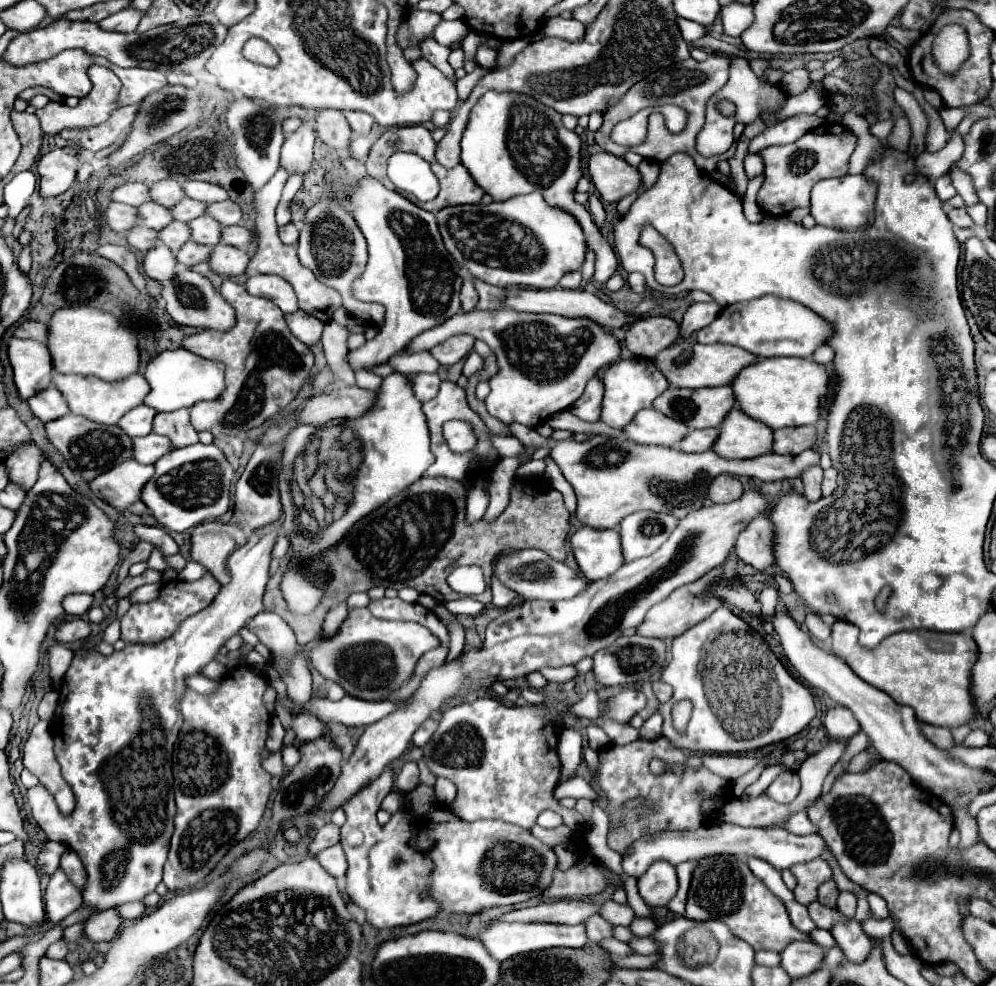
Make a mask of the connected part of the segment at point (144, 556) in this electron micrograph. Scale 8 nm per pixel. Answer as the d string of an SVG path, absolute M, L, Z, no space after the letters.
M138 542L138 544L134 546L134 550L126 556L126 560L120 564L120 568L128 570L134 562L144 562L144 560L148 560L148 556L150 556L152 550L154 550L154 546L146 544L146 542Z

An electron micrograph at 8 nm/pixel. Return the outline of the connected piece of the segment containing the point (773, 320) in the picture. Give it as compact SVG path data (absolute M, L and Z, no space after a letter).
M772 294L754 298L750 302L726 306L710 326L696 332L700 344L716 344L716 342L734 344L744 350L750 350L752 354L758 354L760 358L770 358L770 356L810 358L814 350L826 344L832 336L834 336L834 326L830 326L826 318L808 310L804 304L778 298Z

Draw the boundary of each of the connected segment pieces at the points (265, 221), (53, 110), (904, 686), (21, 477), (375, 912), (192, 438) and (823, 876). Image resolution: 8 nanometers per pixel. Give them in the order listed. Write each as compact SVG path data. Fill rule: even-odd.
M278 168L278 172L270 178L270 182L256 192L256 210L258 210L258 216L256 216L256 232L258 232L258 252L252 256L250 260L250 266L246 270L248 276L252 274L276 274L280 278L284 278L286 282L292 284L296 296L298 296L298 304L304 312L308 314L314 314L316 318L330 318L332 312L336 308L340 308L342 300L340 300L340 294L334 290L334 288L328 288L324 286L322 282L318 282L312 274L312 270L304 268L298 260L298 254L296 254L296 246L286 246L280 242L278 238L278 230L276 230L276 222L274 222L274 208L278 206L280 202L280 196L282 196L282 188L288 180L288 170L286 168Z
M92 66L89 68L88 75L92 81L92 92L80 100L80 104L76 108L70 108L66 106L64 102L48 102L44 108L36 110L36 116L42 124L42 132L44 134L60 134L62 130L74 130L74 128L88 128L88 126L98 126L102 122L106 122L112 114L112 110L118 108L118 92L120 92L120 82L118 78L114 76L113 72L110 72L108 68L102 68L102 66Z
M836 620L832 626L832 652L840 656L864 682L886 692L898 704L914 708L920 722L956 728L976 720L980 710L972 698L972 666L978 660L978 646L968 634L942 634L930 630L896 632L868 650L858 644L858 628Z
M34 444L18 446L10 454L10 458L4 460L10 482L22 482L26 488L34 486L34 482L38 478L40 462L42 462L42 450Z
M392 770L382 774L378 782L370 782L362 794L356 794L346 806L346 824L342 826L342 848L348 858L346 872L346 892L348 896L366 912L366 920L378 928L398 928L410 926L442 912L440 904L426 894L432 876L432 860L426 854L410 848L414 818L408 812L392 814L390 822L380 826L376 812L384 796L392 790ZM424 894L424 896L422 896Z
M186 408L176 412L160 412L154 418L154 432L168 436L174 448L190 446L198 440L198 432L190 424L190 414Z
M816 858L814 862L808 862L806 866L794 866L792 874L798 880L798 893L793 893L795 900L808 906L818 898L818 886L826 880L832 880L832 868L826 860Z

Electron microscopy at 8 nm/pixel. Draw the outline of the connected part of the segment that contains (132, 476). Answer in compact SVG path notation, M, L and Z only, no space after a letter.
M130 460L94 478L94 482L90 482L90 488L98 492L100 498L104 498L110 506L122 512L126 506L140 500L142 490L152 476L154 466L144 466L136 460Z

